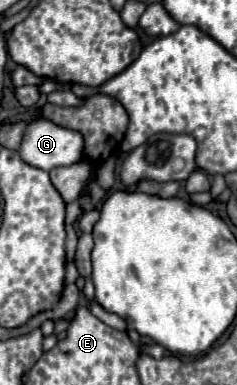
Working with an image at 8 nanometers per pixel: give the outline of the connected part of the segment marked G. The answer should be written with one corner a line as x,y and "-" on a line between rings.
49,119
29,121
19,147
21,159
43,171
77,163
83,151
85,141
79,131
61,127

